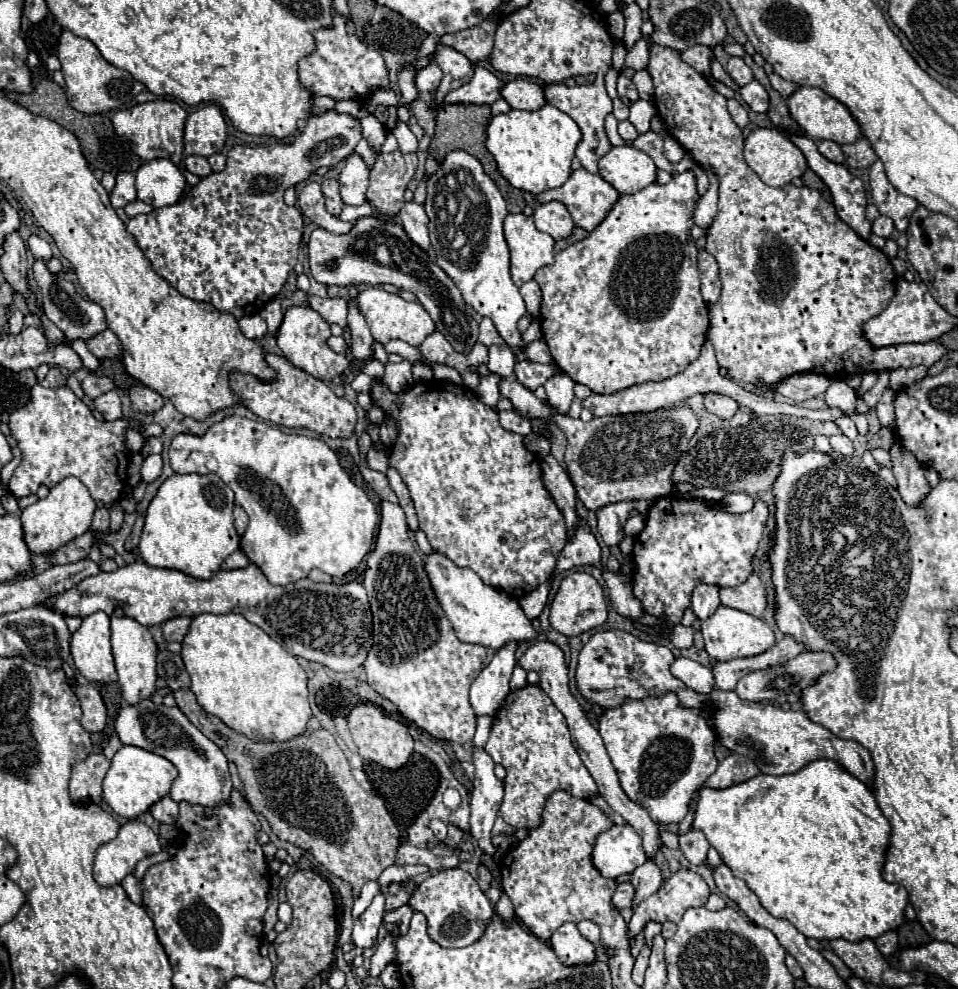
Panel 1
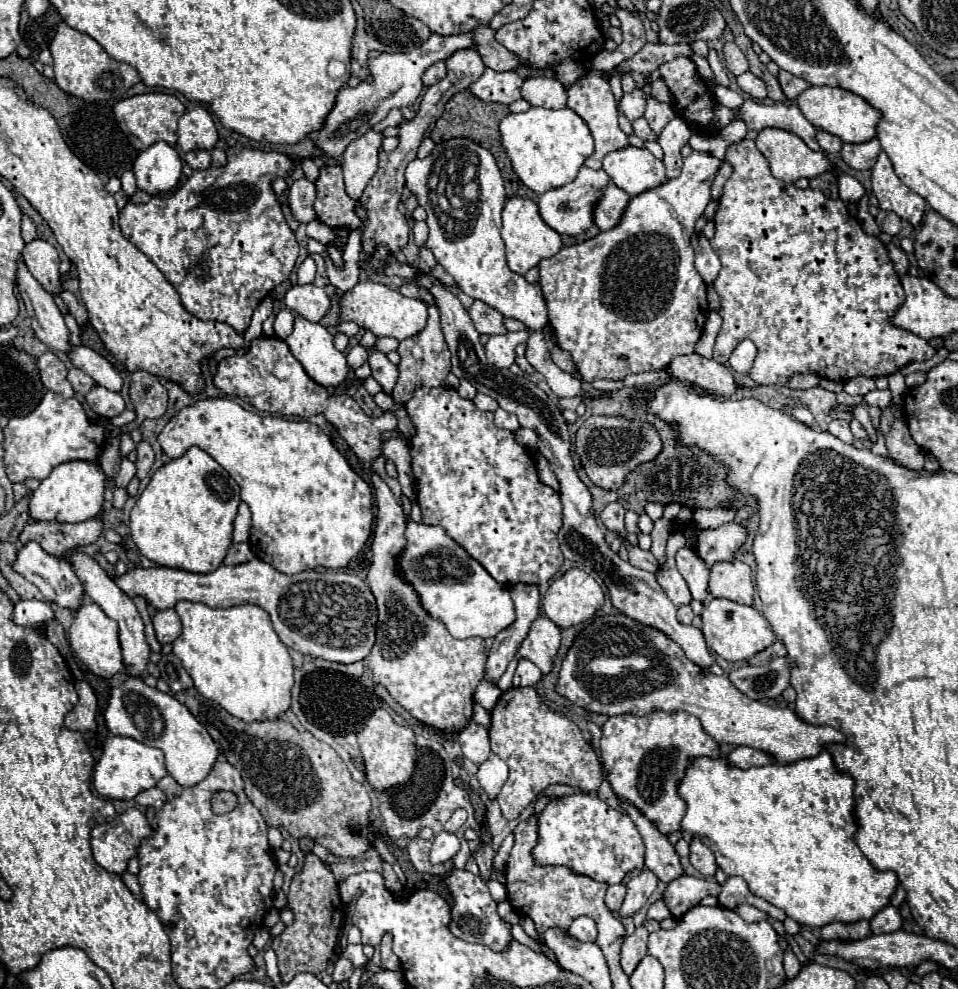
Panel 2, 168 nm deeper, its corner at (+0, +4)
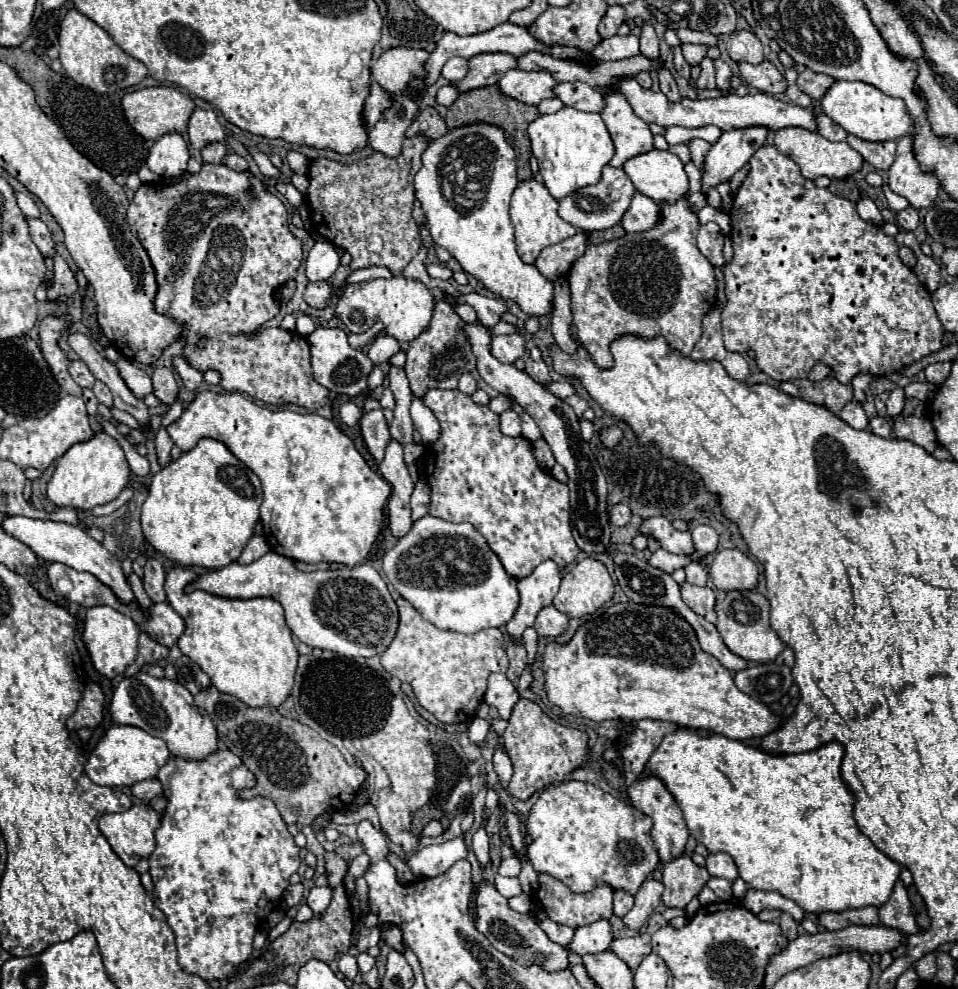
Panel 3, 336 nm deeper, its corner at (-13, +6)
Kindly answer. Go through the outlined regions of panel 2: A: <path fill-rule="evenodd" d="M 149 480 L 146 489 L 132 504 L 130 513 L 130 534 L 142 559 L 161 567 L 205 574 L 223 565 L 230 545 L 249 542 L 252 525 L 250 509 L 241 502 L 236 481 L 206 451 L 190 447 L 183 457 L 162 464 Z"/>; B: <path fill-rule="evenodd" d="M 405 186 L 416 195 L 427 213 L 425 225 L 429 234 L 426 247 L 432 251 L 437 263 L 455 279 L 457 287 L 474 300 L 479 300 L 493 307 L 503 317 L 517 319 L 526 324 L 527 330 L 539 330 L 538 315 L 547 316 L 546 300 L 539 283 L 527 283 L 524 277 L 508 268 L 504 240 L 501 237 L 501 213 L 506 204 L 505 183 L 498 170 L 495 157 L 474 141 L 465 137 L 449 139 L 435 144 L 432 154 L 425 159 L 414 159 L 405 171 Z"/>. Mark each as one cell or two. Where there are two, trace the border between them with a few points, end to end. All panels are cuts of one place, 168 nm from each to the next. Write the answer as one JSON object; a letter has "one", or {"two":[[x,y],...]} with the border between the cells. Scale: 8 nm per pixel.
{"A":{"two":[[240,501],[232,523],[233,542]]},"B":"one"}

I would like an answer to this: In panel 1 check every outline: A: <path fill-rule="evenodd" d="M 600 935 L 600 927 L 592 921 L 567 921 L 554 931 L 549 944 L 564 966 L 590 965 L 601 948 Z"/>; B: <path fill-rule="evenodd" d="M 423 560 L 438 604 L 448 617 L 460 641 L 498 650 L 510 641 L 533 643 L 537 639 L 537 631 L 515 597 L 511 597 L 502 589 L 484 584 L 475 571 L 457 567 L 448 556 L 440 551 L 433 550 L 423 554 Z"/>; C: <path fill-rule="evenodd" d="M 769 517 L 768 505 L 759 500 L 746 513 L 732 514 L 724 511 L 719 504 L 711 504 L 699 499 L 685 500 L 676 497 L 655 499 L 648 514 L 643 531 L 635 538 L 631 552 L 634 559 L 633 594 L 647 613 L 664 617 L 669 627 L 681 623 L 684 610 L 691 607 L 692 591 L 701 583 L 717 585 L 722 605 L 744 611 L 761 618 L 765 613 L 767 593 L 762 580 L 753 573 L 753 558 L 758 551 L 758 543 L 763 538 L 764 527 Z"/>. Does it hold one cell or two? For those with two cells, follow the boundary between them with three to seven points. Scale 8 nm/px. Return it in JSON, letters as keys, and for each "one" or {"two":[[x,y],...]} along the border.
{"A":{"two":[[577,922],[575,924],[577,930],[597,947]]},"B":"one","C":{"two":[[752,571],[739,584],[721,586],[719,588]]}}

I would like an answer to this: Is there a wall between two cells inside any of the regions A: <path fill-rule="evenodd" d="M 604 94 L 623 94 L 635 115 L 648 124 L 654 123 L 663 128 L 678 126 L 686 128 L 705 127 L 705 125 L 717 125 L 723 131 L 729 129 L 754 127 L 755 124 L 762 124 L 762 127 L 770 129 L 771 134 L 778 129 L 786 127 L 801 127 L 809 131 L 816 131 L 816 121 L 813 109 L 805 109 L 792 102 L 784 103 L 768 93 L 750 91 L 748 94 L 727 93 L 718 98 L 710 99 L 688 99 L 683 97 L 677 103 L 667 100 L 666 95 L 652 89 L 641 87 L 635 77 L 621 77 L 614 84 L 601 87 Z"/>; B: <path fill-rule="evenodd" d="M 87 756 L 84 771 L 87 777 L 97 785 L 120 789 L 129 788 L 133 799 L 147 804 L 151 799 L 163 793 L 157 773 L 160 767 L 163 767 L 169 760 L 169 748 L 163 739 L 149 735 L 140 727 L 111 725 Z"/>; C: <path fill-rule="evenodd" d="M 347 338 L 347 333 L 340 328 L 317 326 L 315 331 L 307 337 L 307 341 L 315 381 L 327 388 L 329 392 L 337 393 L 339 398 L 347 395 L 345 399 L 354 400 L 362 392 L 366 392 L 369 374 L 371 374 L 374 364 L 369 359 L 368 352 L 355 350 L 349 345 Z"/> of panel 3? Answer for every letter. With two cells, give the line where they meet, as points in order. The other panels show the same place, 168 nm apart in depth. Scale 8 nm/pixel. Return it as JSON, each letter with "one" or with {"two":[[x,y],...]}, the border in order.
{"A":"one","B":{"two":[[156,778],[140,779],[127,787]]},"C":"one"}

